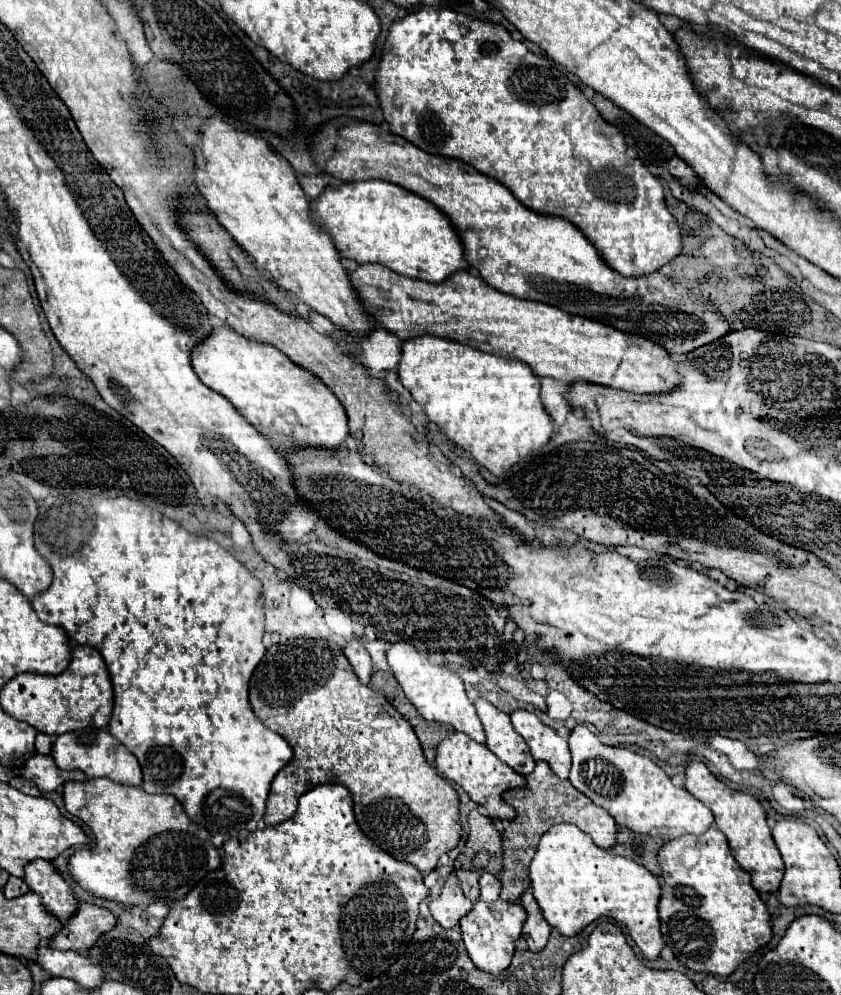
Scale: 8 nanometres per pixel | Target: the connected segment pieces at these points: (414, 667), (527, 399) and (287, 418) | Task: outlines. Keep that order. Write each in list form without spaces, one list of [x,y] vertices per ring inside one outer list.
[[[402,641],[394,643],[386,651],[386,657],[388,657],[388,663],[390,663],[390,669],[392,669],[394,677],[398,679],[400,687],[404,689],[404,695],[412,701],[412,705],[418,709],[418,713],[424,719],[446,723],[446,725],[454,727],[456,731],[462,731],[462,733],[470,735],[474,741],[486,743],[482,723],[476,715],[476,709],[474,709],[472,701],[466,697],[462,679],[456,673],[452,673],[444,665],[430,663],[424,655],[418,653],[416,647],[412,647],[408,643],[402,643]]]
[[[420,335],[402,343],[402,359],[398,363],[398,377],[410,391],[416,403],[424,403],[428,419],[446,433],[450,441],[468,451],[474,461],[500,477],[518,459],[542,449],[552,435],[552,419],[540,401],[540,381],[532,369],[516,359],[482,353],[452,339],[434,335]]]
[[[216,327],[192,349],[192,367],[204,385],[226,397],[258,433],[276,443],[318,443],[336,449],[348,437],[346,413],[334,393],[272,345],[246,339],[230,327]]]

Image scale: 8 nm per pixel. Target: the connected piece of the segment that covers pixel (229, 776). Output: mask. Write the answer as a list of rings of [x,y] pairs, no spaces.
[[[96,497],[88,499],[88,505],[92,505],[92,533],[88,533],[88,541],[76,549],[76,553],[68,553],[68,557],[60,557],[48,541],[44,541],[44,525],[40,521],[34,523],[34,543],[36,549],[46,557],[54,571],[54,579],[50,589],[40,593],[32,599],[32,607],[38,613],[40,621],[62,627],[68,637],[80,645],[98,647],[102,653],[112,685],[114,685],[114,713],[108,725],[108,731],[122,743],[128,745],[128,749],[136,755],[142,773],[144,773],[144,791],[148,793],[168,793],[174,795],[188,817],[206,827],[212,835],[224,833],[230,837],[236,837],[240,831],[254,831],[258,821],[264,815],[266,797],[270,791],[270,783],[274,775],[292,759],[292,747],[286,743],[284,737],[280,737],[276,731],[270,731],[260,719],[254,715],[250,701],[248,701],[248,683],[250,677],[260,663],[260,659],[266,653],[266,647],[262,643],[264,637],[264,591],[258,577],[254,577],[232,553],[228,553],[224,547],[220,547],[214,539],[208,539],[206,535],[194,535],[184,531],[182,525],[176,521],[164,517],[160,511],[150,509],[150,505],[144,505],[142,501],[130,499],[130,497]]]

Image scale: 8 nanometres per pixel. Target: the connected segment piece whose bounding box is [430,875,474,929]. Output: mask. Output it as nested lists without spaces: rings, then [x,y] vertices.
[[[450,875],[442,887],[440,897],[430,903],[430,913],[442,927],[452,929],[472,909],[472,905],[474,903],[462,893],[458,877]]]

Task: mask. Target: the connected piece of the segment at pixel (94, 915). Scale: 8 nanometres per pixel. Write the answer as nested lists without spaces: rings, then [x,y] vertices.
[[[80,903],[78,913],[58,931],[50,947],[60,951],[88,951],[96,945],[98,937],[116,927],[116,915],[104,907]]]

